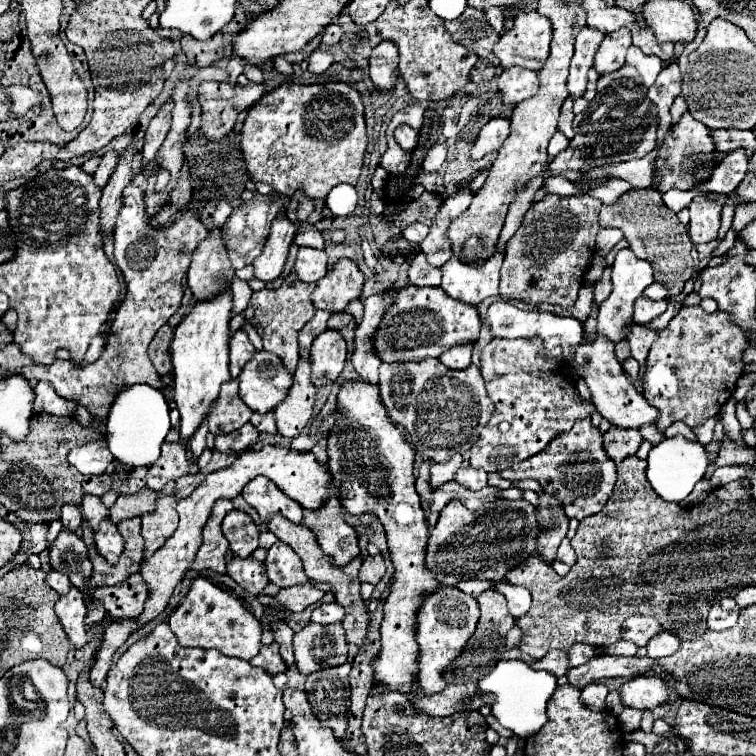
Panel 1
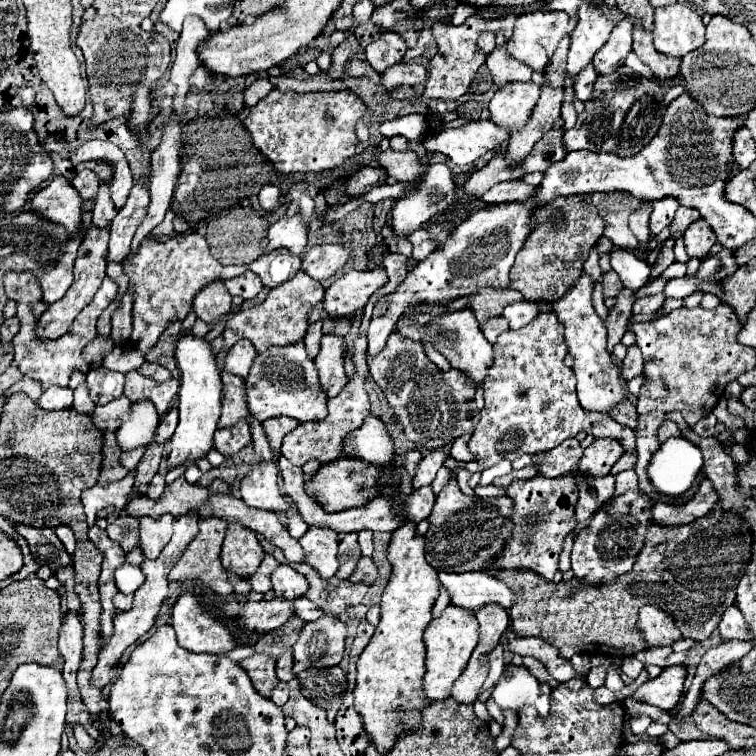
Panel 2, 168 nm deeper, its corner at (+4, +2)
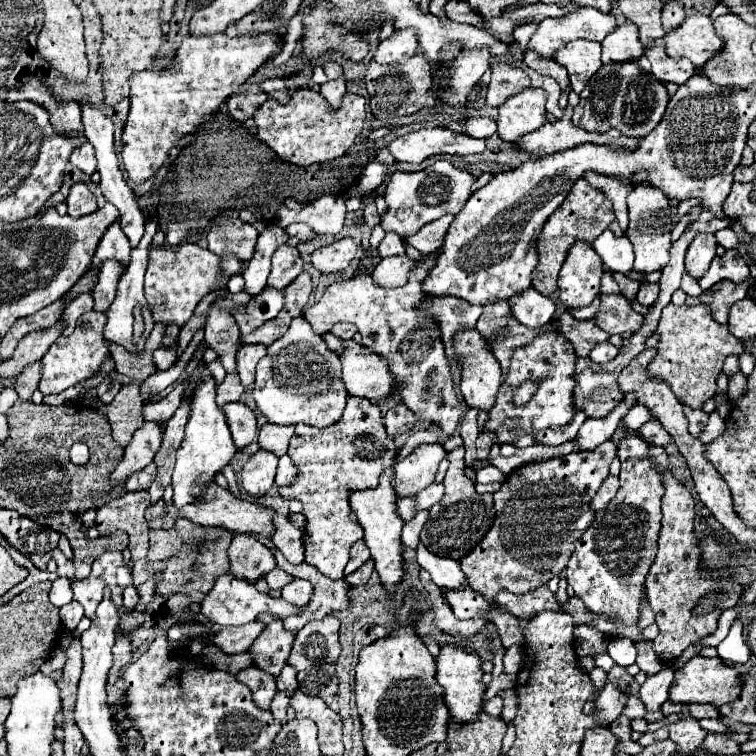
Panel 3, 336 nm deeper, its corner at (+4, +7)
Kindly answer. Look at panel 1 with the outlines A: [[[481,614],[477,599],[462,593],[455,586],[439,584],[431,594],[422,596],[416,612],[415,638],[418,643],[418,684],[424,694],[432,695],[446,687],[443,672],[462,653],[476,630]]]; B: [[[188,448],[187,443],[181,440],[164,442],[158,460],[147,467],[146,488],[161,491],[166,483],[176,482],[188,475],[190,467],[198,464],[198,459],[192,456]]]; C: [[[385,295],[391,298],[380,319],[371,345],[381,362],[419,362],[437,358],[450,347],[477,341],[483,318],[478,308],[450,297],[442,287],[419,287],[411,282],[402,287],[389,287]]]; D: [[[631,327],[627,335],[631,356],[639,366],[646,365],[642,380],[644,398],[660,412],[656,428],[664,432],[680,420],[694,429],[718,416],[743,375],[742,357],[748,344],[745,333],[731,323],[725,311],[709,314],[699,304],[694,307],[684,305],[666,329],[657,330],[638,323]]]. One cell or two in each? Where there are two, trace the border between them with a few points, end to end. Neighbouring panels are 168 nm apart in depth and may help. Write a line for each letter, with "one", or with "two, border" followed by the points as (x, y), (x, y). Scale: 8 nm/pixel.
A: one
B: one
C: one
D: two, border (659, 330), (656, 340), (647, 352), (645, 363)

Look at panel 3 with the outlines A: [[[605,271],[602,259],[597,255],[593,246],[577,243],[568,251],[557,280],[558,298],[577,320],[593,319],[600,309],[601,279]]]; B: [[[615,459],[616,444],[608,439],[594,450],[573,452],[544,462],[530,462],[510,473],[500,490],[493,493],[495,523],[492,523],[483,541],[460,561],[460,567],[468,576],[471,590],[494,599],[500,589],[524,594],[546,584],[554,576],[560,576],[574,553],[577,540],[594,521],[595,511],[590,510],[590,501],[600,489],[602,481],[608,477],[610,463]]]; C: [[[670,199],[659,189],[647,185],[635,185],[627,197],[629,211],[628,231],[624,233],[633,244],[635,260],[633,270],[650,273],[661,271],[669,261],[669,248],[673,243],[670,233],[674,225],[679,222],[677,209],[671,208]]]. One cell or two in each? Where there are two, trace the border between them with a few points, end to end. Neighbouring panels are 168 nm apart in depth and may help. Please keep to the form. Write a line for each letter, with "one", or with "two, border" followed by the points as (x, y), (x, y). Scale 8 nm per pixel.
A: two, border (599, 295), (588, 305), (569, 311)
B: one
C: one

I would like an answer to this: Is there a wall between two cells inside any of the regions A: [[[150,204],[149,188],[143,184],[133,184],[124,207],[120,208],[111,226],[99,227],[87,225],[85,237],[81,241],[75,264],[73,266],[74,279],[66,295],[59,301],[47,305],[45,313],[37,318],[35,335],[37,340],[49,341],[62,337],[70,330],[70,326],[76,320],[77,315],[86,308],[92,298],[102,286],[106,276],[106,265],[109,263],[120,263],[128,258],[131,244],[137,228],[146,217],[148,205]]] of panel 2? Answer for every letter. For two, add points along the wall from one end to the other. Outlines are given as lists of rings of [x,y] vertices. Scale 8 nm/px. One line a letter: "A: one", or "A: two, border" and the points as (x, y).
A: two, border (110, 227), (107, 253), (105, 255), (106, 264)

